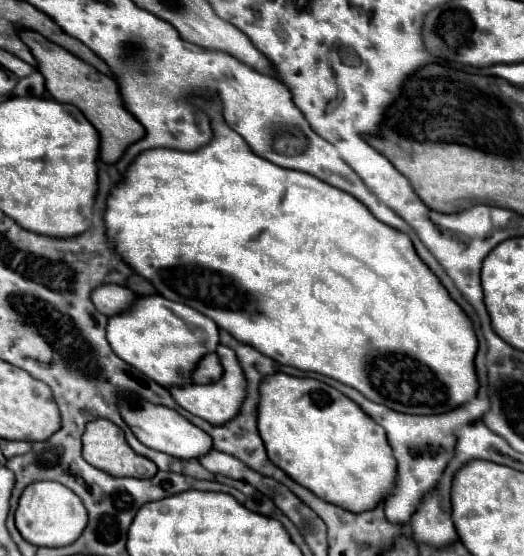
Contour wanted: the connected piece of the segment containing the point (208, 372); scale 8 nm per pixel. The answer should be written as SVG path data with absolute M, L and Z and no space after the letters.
M207 354L195 368L193 372L193 382L195 384L211 384L217 382L223 376L223 366L219 362L217 354Z

